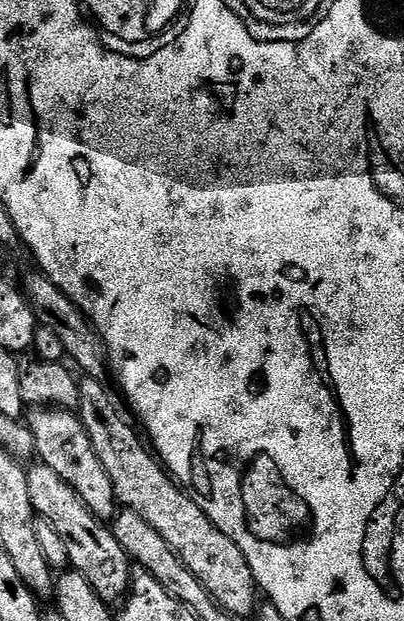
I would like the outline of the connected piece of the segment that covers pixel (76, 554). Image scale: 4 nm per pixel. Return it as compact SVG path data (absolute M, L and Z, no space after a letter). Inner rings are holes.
M34 464L34 467L27 469L26 479L28 496L32 496L35 515L41 521L52 524L52 528L56 528L60 540L64 540L64 548L68 548L68 560L72 569L80 572L80 576L84 576L84 580L92 584L100 600L107 604L121 603L130 592L132 563L124 548L120 548L113 529L96 516L92 516L92 512L84 508L80 496L76 496L76 492L72 492L68 483L60 480L60 476L52 472L52 468Z

